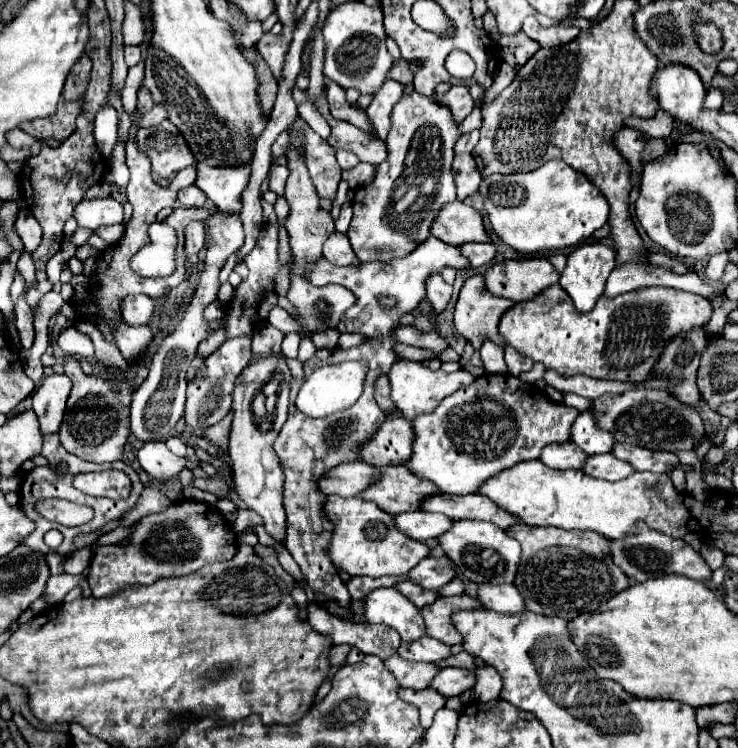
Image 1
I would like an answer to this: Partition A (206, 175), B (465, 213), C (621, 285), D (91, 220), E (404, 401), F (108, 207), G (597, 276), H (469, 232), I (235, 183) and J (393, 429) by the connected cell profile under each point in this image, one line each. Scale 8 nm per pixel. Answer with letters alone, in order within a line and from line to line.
A I
B H
C
D F
E
G
J

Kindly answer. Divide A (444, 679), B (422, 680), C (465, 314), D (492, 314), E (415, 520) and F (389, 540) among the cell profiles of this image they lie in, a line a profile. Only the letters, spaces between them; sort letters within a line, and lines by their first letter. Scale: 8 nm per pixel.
A
B
C D
E
F

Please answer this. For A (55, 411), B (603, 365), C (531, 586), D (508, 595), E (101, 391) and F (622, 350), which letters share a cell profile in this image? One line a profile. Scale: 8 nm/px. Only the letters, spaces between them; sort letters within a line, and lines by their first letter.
A
B F
C
D
E

